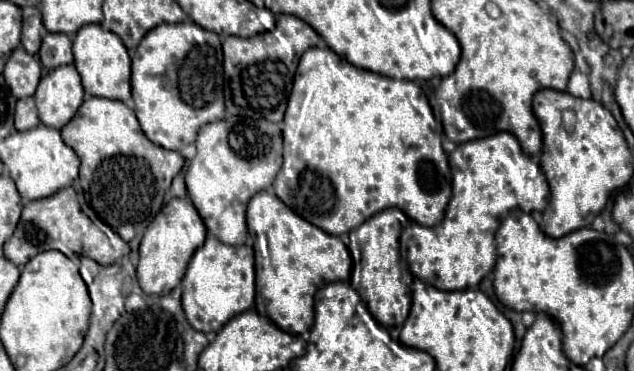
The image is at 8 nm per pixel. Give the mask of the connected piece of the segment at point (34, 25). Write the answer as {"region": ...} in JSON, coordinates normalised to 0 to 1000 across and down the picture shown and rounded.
{"region":[[[63,43],[38,49],[38,65],[35,65],[35,124],[41,129],[41,140],[57,146],[63,135],[66,92],[69,92],[69,70],[66,70],[66,49]]]}

